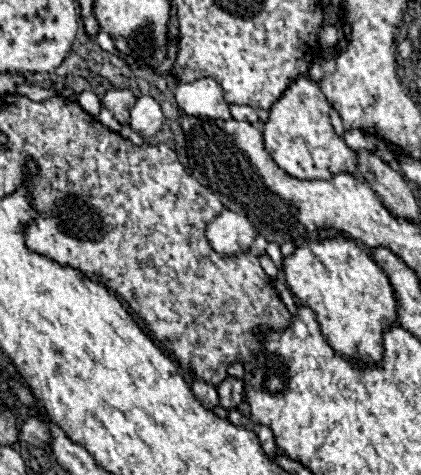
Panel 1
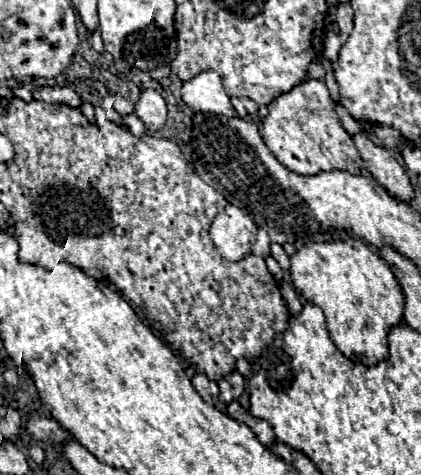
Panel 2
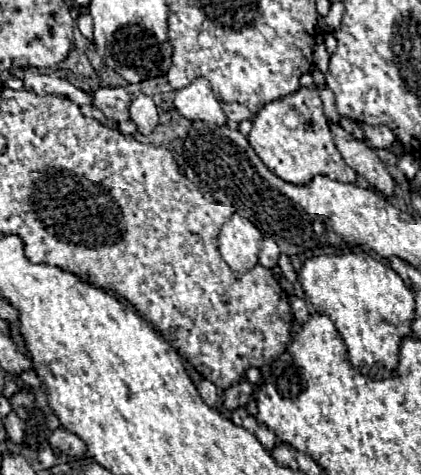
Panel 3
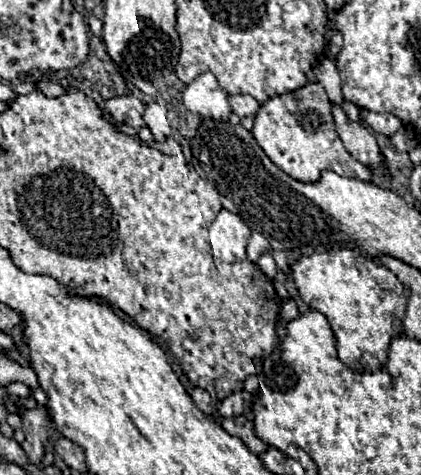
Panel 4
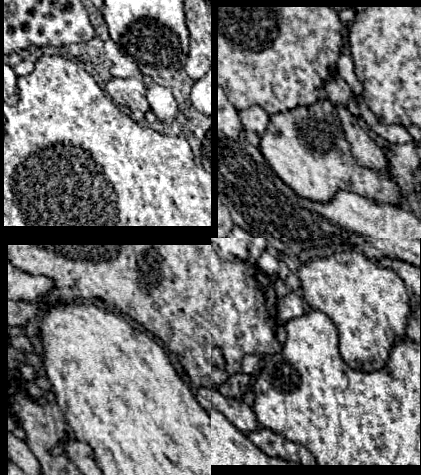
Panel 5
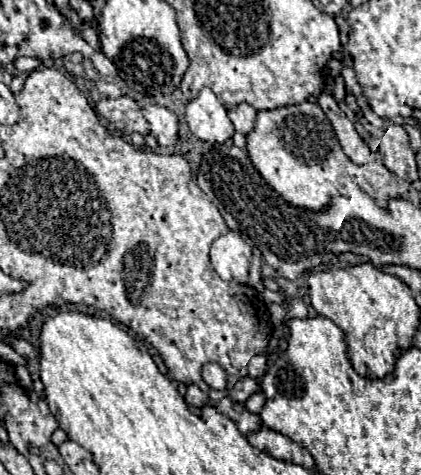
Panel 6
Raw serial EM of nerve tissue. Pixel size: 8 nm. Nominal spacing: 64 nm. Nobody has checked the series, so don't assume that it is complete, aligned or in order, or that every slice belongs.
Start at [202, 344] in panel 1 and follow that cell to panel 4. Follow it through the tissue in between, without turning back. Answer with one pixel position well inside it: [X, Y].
[73, 199]

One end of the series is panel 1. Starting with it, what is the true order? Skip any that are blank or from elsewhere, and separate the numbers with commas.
1, 2, 3, 4, 5, 6

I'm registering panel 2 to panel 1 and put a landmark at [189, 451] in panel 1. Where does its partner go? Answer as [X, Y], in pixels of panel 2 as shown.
[191, 445]

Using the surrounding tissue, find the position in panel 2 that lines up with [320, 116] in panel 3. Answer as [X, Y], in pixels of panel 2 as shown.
[331, 110]

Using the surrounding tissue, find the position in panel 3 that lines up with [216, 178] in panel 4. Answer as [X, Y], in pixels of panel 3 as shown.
[210, 185]

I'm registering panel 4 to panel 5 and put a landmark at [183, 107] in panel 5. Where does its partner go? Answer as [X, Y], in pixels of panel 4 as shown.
[177, 112]

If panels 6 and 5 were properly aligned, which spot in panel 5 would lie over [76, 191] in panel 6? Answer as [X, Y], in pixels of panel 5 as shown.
[82, 172]

